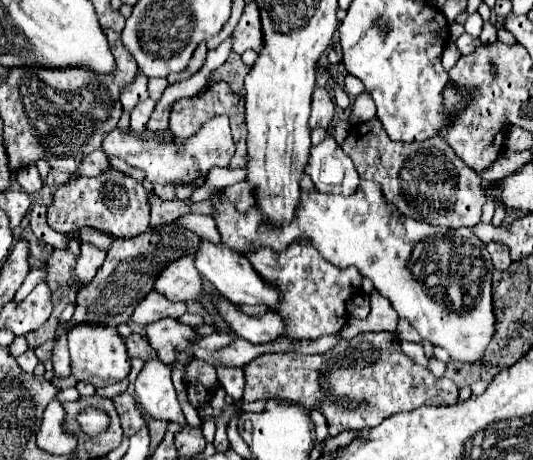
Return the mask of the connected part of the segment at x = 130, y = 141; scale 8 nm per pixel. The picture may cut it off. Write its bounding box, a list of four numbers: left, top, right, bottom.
[102,116,234,184]

